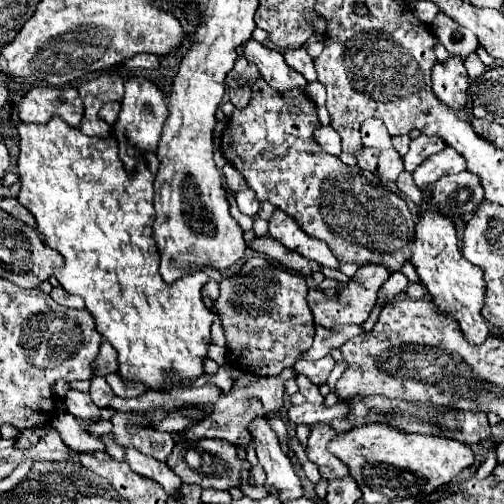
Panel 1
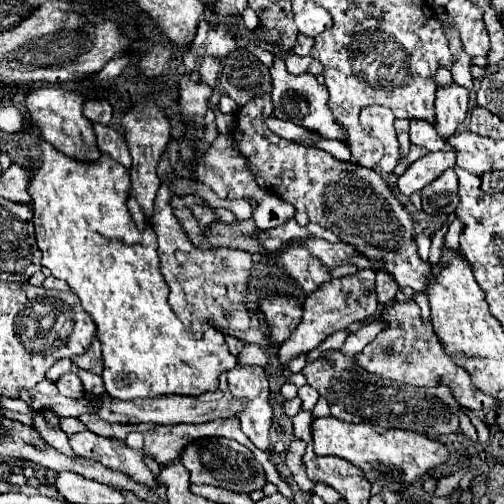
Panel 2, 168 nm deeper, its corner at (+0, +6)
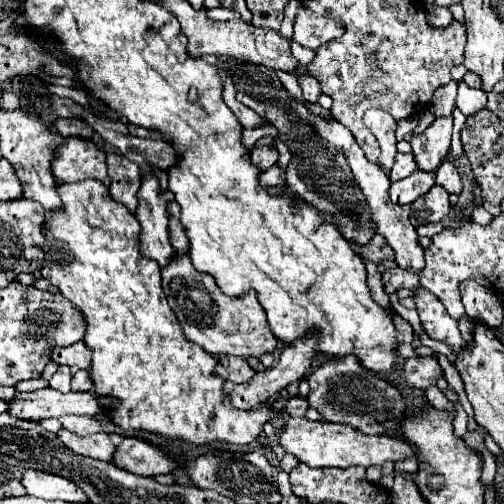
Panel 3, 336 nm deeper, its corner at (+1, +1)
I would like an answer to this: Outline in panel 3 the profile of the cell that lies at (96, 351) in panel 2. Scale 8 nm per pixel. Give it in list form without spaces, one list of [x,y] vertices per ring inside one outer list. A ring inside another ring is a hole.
[[[77,342],[69,348],[57,348],[53,350],[53,360],[57,364],[75,366],[79,370],[89,370],[91,366],[91,350],[85,346],[85,342]]]

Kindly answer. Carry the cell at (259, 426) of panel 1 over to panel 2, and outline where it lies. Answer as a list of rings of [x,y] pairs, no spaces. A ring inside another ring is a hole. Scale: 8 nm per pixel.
[[[236,365],[228,373],[228,389],[238,399],[246,399],[246,409],[238,415],[242,423],[242,431],[248,439],[262,451],[270,455],[274,461],[274,453],[270,451],[268,435],[272,425],[272,405],[270,405],[270,385],[266,379],[266,371],[256,365]]]

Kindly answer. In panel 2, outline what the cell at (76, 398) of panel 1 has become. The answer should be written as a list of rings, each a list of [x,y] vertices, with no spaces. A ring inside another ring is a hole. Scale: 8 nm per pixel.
[[[72,371],[64,373],[62,377],[58,377],[56,387],[58,387],[58,391],[60,391],[64,397],[74,399],[74,401],[78,401],[78,399],[82,397],[82,393],[84,393],[84,389],[82,389],[82,381],[78,381],[76,373],[72,373]]]

